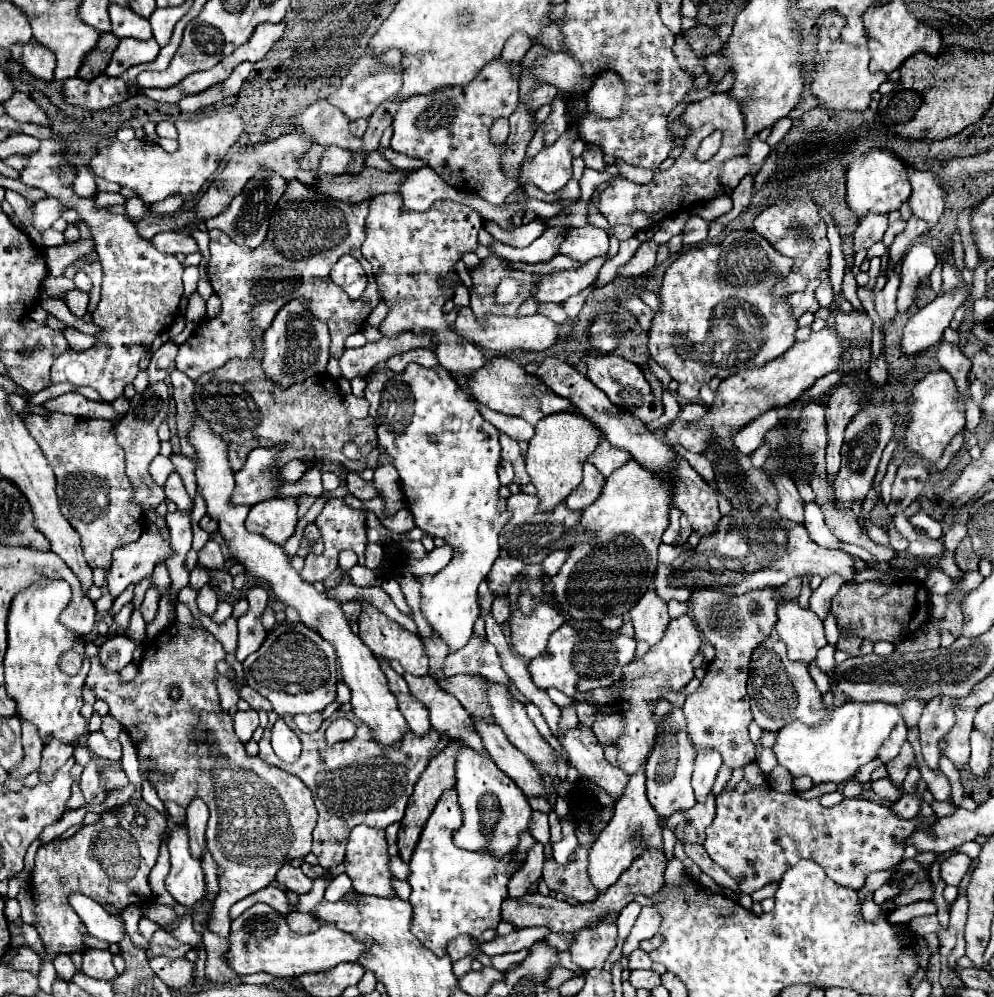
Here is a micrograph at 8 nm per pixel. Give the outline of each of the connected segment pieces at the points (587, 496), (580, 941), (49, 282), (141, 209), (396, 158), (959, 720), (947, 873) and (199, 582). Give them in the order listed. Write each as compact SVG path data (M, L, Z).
M584 464L584 478L582 478L582 482L566 498L568 508L572 508L572 510L584 510L590 504L594 504L596 498L602 492L602 488L604 488L604 480L606 478L592 464Z
M603 923L598 928L582 928L570 944L572 962L582 970L602 968L608 954L616 946L618 929L615 923Z
M46 276L44 282L42 282L42 286L49 297L61 299L66 292L75 289L73 280L66 277Z
M138 197L129 198L124 204L124 208L129 218L135 220L142 219L147 212L146 205Z
M390 148L388 150L378 150L380 154L384 154L384 158L388 158L396 168L400 168L400 170L418 170L418 168L424 168L424 166L428 166L426 162L422 162L422 160L416 160L416 158L408 158L408 156L402 156L402 154L394 154Z
M955 707L955 723L944 737L947 746L943 755L956 765L966 765L969 762L969 737L974 728L974 716L976 708Z
M963 853L952 854L940 866L940 876L947 885L958 887L968 871L971 859Z
M200 564L190 572L190 588L192 590L200 590L202 586L208 584L208 580L210 580L208 570L204 566L200 566Z

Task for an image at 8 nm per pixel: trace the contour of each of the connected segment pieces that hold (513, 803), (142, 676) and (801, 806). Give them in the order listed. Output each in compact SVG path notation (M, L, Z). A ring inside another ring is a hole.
M462 740L456 756L456 790L464 816L462 828L454 834L456 844L468 850L488 848L496 856L512 852L518 844L520 832L528 830L532 808L520 788L494 764L488 754L472 750Z
M180 626L176 634L162 632L154 646L150 646L142 656L138 674L134 680L124 682L120 674L109 673L99 658L90 658L90 670L85 685L94 690L96 698L110 706L110 714L124 726L132 744L138 750L138 760L152 760L148 772L162 772L160 782L150 782L158 792L162 802L172 800L186 808L194 798L202 798L210 810L206 842L208 850L220 870L220 894L214 900L210 930L222 938L228 938L230 918L228 910L238 900L258 892L260 888L272 884L274 874L284 862L304 858L312 848L312 830L316 824L316 808L308 786L294 774L288 774L258 756L248 756L244 744L236 738L232 728L232 718L222 710L214 676L218 674L216 662L224 658L224 648L218 640L206 632L202 626ZM178 686L182 690L180 700L168 696L170 688Z
M742 780L742 782L736 786L736 790L732 790L732 792L726 792L726 790L724 790L720 796L716 796L716 820L708 826L704 848L706 848L706 852L710 854L710 858L712 858L716 864L720 864L720 866L736 880L738 890L740 890L742 894L752 894L752 892L760 890L762 886L766 886L768 882L780 880L782 874L784 874L790 866L794 866L798 860L802 860L802 858L808 858L808 860L814 860L816 864L820 864L820 866L824 868L826 876L832 878L834 882L858 890L858 888L864 886L864 880L866 880L866 876L868 876L870 872L874 872L874 870L886 870L886 868L892 868L894 864L900 862L900 858L902 858L902 854L904 854L902 840L908 838L908 836L918 828L920 816L922 816L922 814L918 814L918 818L912 818L912 820L902 820L902 818L898 818L898 816L892 816L892 812L888 810L888 806L882 806L882 804L870 802L870 800L862 800L862 798L844 798L840 804L836 804L836 806L832 806L832 808L824 808L824 806L820 806L818 798L814 798L814 800L804 800L804 798L800 798L796 792L780 794L780 792L776 792L776 790L772 790L772 788L770 788L770 790L756 788L756 790L754 790L754 788L748 786L746 780Z

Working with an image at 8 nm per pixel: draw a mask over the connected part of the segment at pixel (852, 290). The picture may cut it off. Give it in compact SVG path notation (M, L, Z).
M846 270L844 282L842 282L842 294L844 294L844 298L846 298L855 309L865 311L860 298L858 298L858 294L856 294L856 290L858 290L858 284L856 284L856 280L854 280L854 274L852 274L852 270Z

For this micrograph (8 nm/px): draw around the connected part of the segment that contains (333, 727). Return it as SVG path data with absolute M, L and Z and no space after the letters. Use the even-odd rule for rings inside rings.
M336 718L326 730L328 744L336 744L338 740L350 740L356 734L356 726L348 718Z

